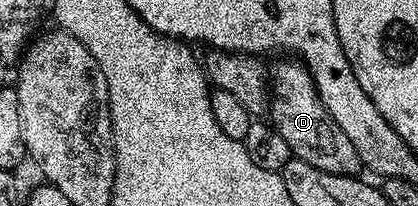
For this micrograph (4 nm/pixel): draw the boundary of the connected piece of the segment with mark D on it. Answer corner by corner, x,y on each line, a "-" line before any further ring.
289,60
293,62
281,62
277,67
271,70
271,126
279,136
287,142
292,150
292,157
303,160
307,164
311,164
315,168
319,168
323,172
331,172
332,174
352,174
354,176
362,173
361,157
359,152
355,152
355,144
351,144
351,140
347,140
343,128
339,128
339,124
335,124
335,120
327,112
327,108
323,104
323,100
319,96
319,92
315,88
315,80
311,76
309,67
300,60

